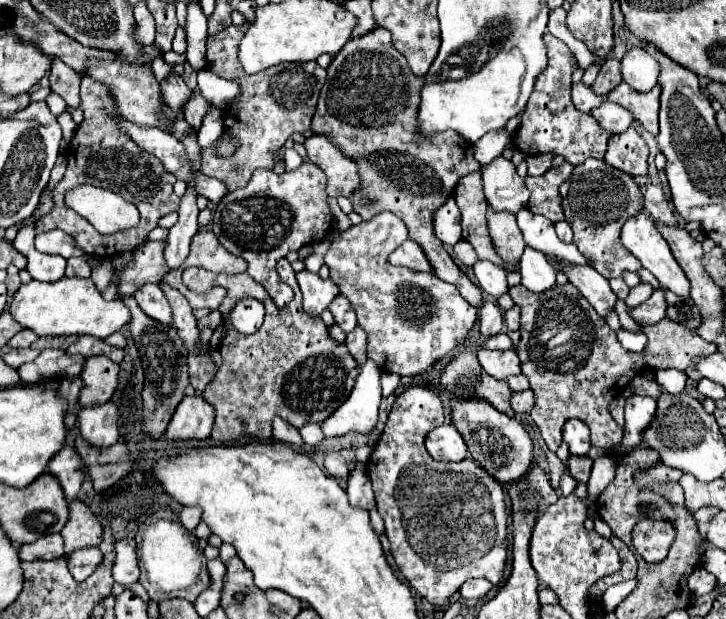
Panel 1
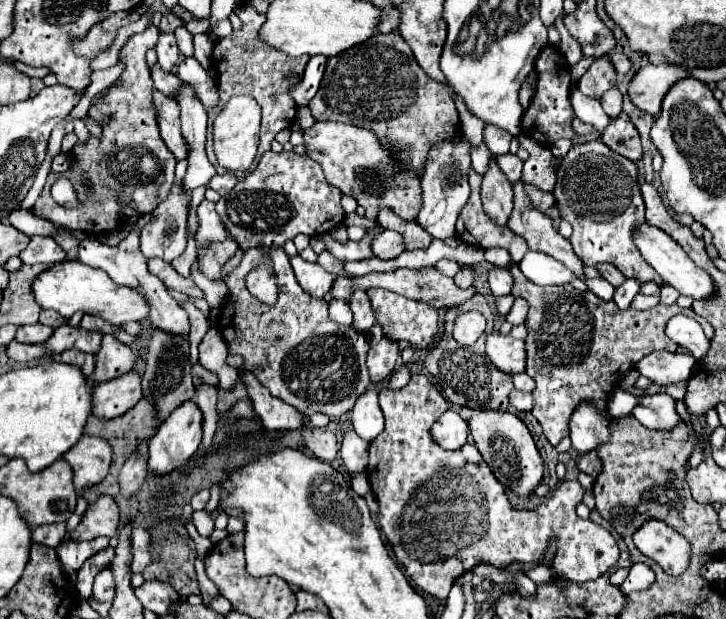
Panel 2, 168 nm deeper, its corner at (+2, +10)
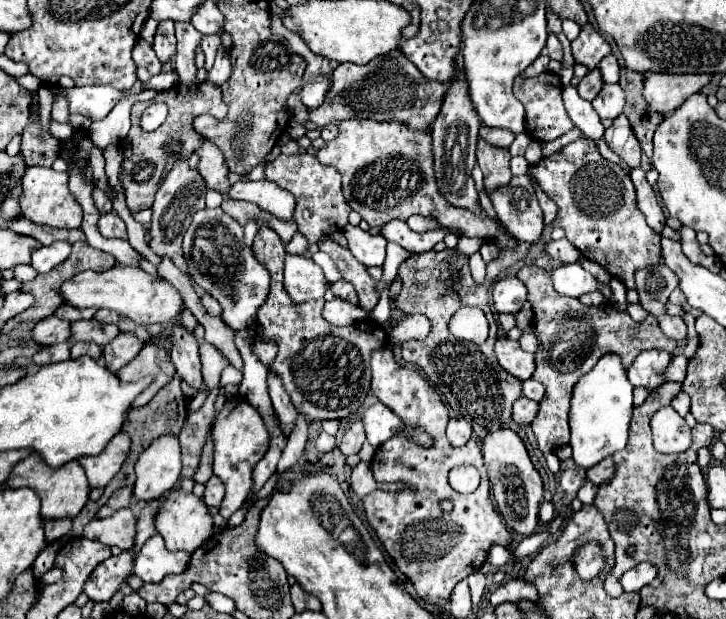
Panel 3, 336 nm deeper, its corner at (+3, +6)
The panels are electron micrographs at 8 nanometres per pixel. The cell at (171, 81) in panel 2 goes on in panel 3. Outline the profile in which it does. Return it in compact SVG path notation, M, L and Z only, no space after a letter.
M139 38L133 48L133 62L137 66L137 76L141 82L147 82L161 72L161 62L155 58L153 48L143 38Z

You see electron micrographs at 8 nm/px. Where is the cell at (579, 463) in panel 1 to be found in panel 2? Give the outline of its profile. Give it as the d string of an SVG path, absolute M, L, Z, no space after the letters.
M588 452L588 454L582 454L578 460L576 460L580 472L596 478L600 472L602 472L602 460L598 456L598 452Z

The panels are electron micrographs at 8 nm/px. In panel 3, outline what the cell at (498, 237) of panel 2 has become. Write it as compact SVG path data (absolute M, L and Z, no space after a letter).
M347 120L339 122L339 134L317 150L317 160L333 166L343 176L343 194L347 204L367 220L369 226L381 226L393 218L405 220L413 214L437 218L445 228L457 228L467 238L481 238L495 242L501 250L517 246L485 210L473 214L465 208L455 208L437 194L433 178L433 150L431 132L411 132L403 124L375 122L375 120Z

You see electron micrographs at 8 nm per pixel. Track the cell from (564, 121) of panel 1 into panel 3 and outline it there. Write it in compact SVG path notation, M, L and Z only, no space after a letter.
M543 72L535 78L527 78L515 80L513 92L515 96L523 102L525 106L525 130L529 132L529 136L537 142L547 142L547 140L555 140L561 134L565 134L567 130L571 130L575 124L571 122L565 106L563 106L563 98L561 98L561 78L555 72Z

